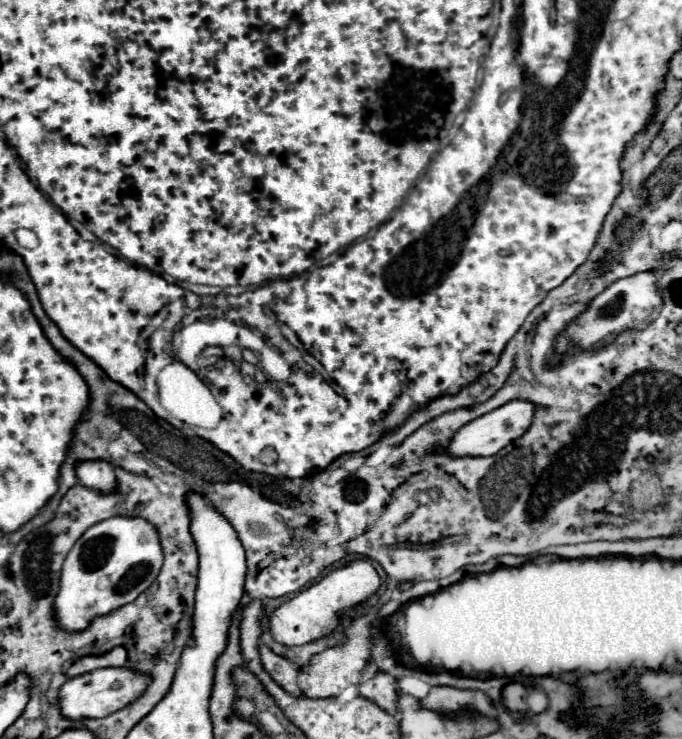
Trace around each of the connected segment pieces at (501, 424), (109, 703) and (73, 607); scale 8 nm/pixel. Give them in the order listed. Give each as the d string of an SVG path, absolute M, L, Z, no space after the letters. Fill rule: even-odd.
M512 400L476 420L466 424L450 442L450 452L454 456L492 456L498 454L504 446L518 440L532 424L536 414L536 406L528 400Z
M98 668L88 674L70 678L60 688L60 706L62 714L70 720L78 718L104 718L108 714L114 714L116 710L122 710L124 706L136 702L146 688L150 686L152 678L148 674L142 674L132 668Z
M112 516L90 526L62 566L60 594L54 602L54 614L62 628L84 630L94 616L108 614L136 600L156 580L164 564L160 536L154 524L140 516Z

